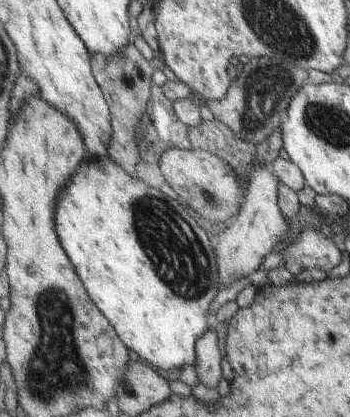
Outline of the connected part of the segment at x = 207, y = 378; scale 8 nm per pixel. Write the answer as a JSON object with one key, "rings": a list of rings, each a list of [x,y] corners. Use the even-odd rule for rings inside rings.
{"rings":[[[210,328],[197,340],[197,362],[194,364],[199,380],[210,388],[216,388],[222,378],[222,352],[216,330]]]}

